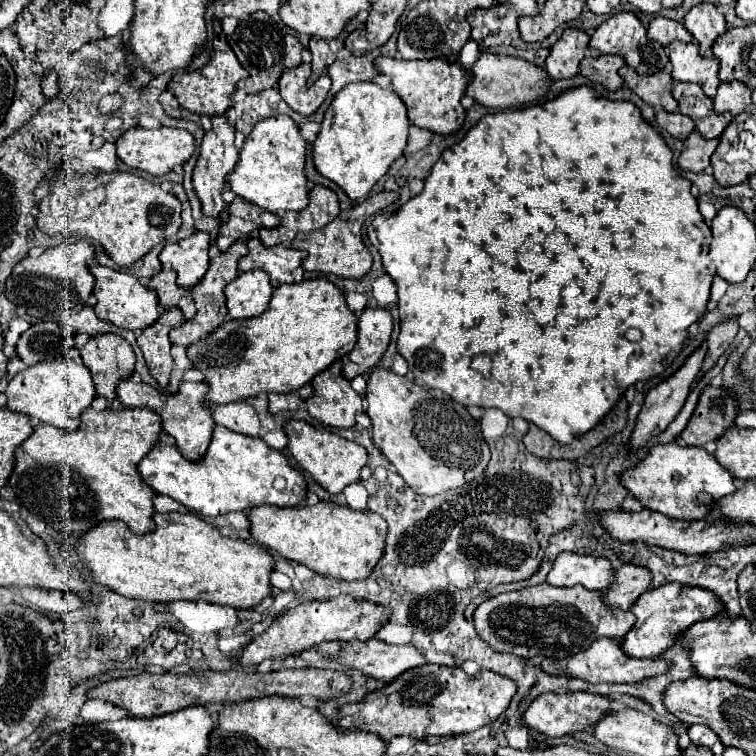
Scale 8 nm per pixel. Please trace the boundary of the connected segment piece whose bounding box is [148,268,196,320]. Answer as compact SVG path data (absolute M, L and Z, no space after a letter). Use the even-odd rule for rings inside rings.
M164 268L164 270L160 270L156 276L152 276L148 288L156 290L158 302L160 302L162 308L178 306L178 308L182 310L182 314L184 314L186 320L190 320L190 318L196 314L194 298L190 296L190 290L178 286L178 282L176 282L176 272L174 272L172 268Z

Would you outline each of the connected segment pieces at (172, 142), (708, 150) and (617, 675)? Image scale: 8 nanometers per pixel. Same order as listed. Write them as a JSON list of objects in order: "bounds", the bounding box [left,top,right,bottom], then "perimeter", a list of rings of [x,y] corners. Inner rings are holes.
[{"bounds":[116,128,194,176],"perimeter":[[[130,128],[126,130],[118,140],[116,140],[116,148],[118,148],[118,158],[136,170],[144,170],[152,176],[164,176],[166,172],[174,170],[174,166],[184,164],[192,152],[194,152],[194,140],[192,134],[186,130],[178,130],[178,128],[154,128],[154,130],[146,130],[146,128]]]},{"bounds":[678,130,718,172],"perimeter":[[[696,130],[686,138],[684,150],[678,158],[678,166],[688,172],[704,172],[710,166],[710,156],[718,148],[718,138],[706,140]]]},{"bounds":[540,638,668,684],"perimeter":[[[598,638],[594,640],[594,644],[590,644],[590,648],[586,648],[584,652],[578,652],[574,656],[568,656],[564,660],[554,660],[554,658],[542,658],[540,666],[544,672],[554,674],[554,676],[570,676],[570,678],[582,678],[586,682],[592,684],[600,684],[600,682],[640,682],[644,678],[650,676],[658,676],[664,674],[664,670],[668,668],[666,662],[662,660],[636,660],[636,658],[628,658],[622,648],[620,648],[620,640],[608,640],[608,638]]]}]

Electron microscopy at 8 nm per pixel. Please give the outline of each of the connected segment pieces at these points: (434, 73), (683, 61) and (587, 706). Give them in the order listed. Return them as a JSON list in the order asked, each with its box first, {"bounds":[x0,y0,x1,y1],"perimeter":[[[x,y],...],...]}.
[{"bounds":[374,56,470,136],"perimeter":[[[378,56],[374,60],[374,66],[380,74],[390,76],[390,84],[394,92],[402,98],[402,102],[408,108],[408,118],[414,126],[426,128],[434,134],[446,136],[454,134],[462,128],[466,110],[460,106],[460,98],[466,92],[466,84],[470,74],[458,64],[450,64],[446,60],[398,60],[390,56]]]},{"bounds":[668,40,720,98],"perimeter":[[[692,40],[690,44],[672,42],[668,50],[672,64],[672,78],[678,82],[696,82],[702,86],[708,98],[714,98],[716,88],[720,84],[718,80],[720,62],[714,56],[702,56],[698,52],[696,40]]]},{"bounds":[522,692,608,738],"perimeter":[[[548,692],[538,696],[528,710],[522,714],[522,724],[548,736],[548,738],[560,738],[564,734],[572,734],[578,730],[584,730],[586,726],[594,726],[598,718],[602,718],[608,708],[608,698],[598,696],[598,694],[588,694],[588,692],[572,692],[572,694],[556,694]]]}]

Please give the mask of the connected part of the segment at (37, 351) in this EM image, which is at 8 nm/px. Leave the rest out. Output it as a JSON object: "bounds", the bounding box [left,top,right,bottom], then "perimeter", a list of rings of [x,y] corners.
{"bounds":[16,322,74,366],"perimeter":[[[38,322],[20,336],[16,352],[26,366],[32,366],[42,360],[66,356],[66,352],[72,346],[74,346],[72,328],[60,326],[56,322]]]}

